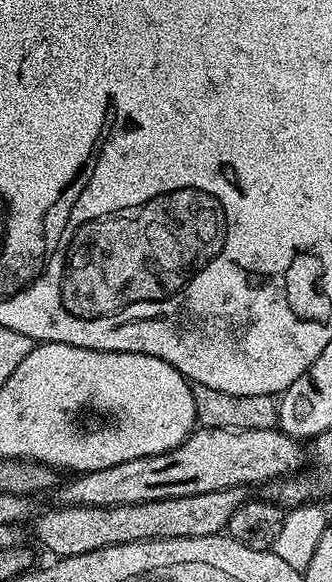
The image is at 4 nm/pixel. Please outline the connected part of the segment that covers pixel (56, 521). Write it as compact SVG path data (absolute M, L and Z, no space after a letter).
M229 487L212 493L196 493L192 497L168 497L136 505L115 507L54 505L51 511L44 512L42 516L39 514L33 520L34 535L58 559L76 557L80 553L92 553L96 549L115 547L132 541L208 537L225 532L232 513L236 513L236 509L240 509L240 505L244 505L247 501L247 488Z

